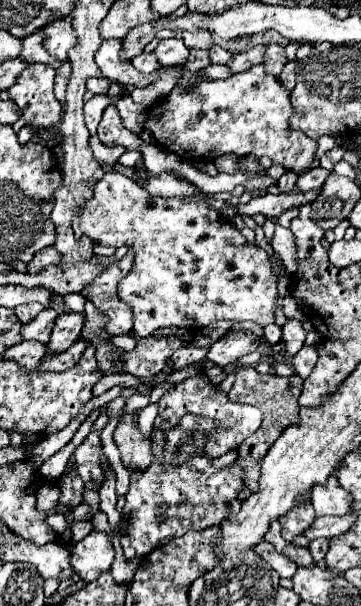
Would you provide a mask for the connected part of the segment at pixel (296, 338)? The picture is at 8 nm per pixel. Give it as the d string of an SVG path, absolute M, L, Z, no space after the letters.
M288 318L286 324L282 326L282 340L284 340L284 344L286 344L288 354L294 356L294 354L302 348L304 338L306 338L306 332L304 332L304 328L302 328L302 322L296 320L296 318Z

